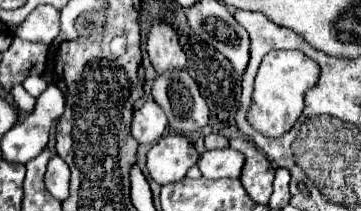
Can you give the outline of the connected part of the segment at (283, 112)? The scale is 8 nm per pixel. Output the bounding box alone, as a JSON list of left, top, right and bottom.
[247,52,317,138]

